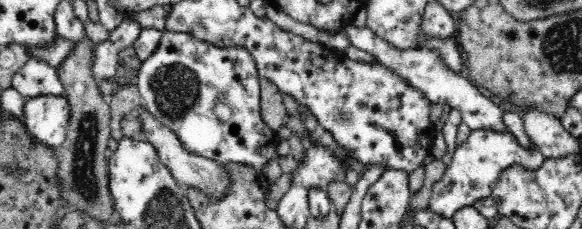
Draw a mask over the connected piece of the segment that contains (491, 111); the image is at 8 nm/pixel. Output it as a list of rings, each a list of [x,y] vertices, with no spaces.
[[[348,26],[344,30],[347,30],[354,47],[371,53],[380,65],[396,72],[401,78],[407,80],[413,88],[422,92],[430,103],[443,107],[448,106],[449,109],[456,110],[461,115],[461,121],[466,123],[471,130],[484,129],[512,134],[508,125],[504,123],[505,110],[496,101],[486,97],[486,94],[480,91],[471,79],[468,80],[468,78],[452,74],[450,70],[444,70],[444,66],[440,66],[440,60],[436,58],[436,54],[426,50],[399,50],[393,48],[382,39],[376,38],[368,27],[352,28],[352,26]]]

